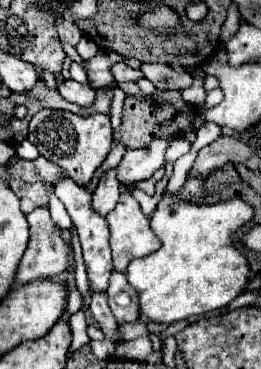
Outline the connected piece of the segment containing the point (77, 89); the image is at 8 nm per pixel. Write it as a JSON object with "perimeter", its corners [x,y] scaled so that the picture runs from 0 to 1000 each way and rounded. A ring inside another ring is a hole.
{"perimeter":[[[245,217],[238,228],[222,228],[215,244],[238,255],[238,266],[291,276],[307,287],[345,287],[368,266],[368,249],[337,228],[307,228],[291,217]]]}

